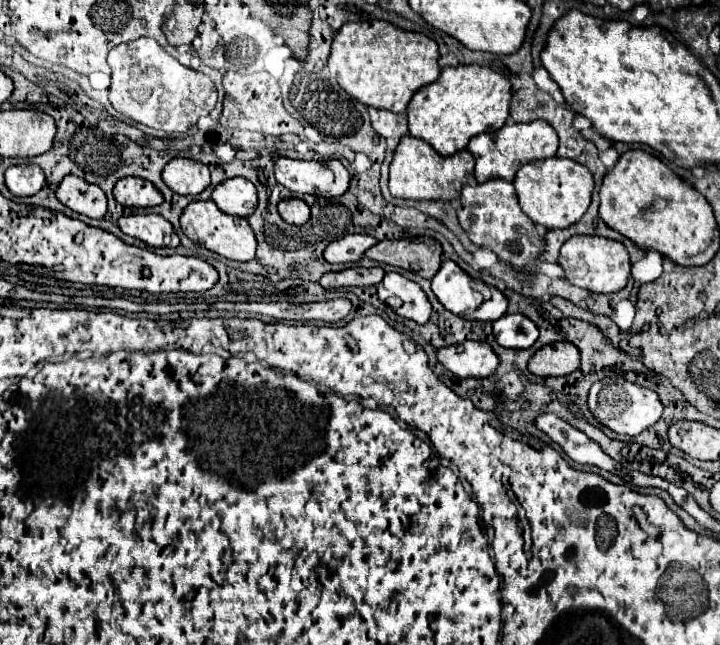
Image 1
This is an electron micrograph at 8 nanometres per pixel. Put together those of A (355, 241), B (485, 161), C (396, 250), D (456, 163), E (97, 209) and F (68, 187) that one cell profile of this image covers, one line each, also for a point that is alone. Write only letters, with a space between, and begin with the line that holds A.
A
B
C
D
E F

